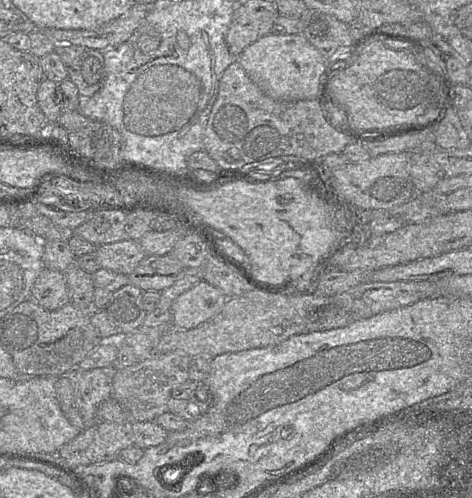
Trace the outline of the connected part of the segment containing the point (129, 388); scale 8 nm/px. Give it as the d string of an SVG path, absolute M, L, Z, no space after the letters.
M183 352L155 354L150 358L116 369L112 384L112 397L128 413L131 421L154 421L168 411L168 401L175 388L189 380L189 364L191 357Z

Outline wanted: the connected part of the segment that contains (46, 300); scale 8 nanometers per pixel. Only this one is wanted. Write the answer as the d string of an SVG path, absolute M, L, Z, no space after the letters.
M43 268L34 282L31 298L47 310L70 303L65 273Z

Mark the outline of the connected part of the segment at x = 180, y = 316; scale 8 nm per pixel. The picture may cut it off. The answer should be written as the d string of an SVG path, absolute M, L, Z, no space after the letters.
M201 281L178 296L171 305L171 325L195 328L217 316L227 298L218 288Z

